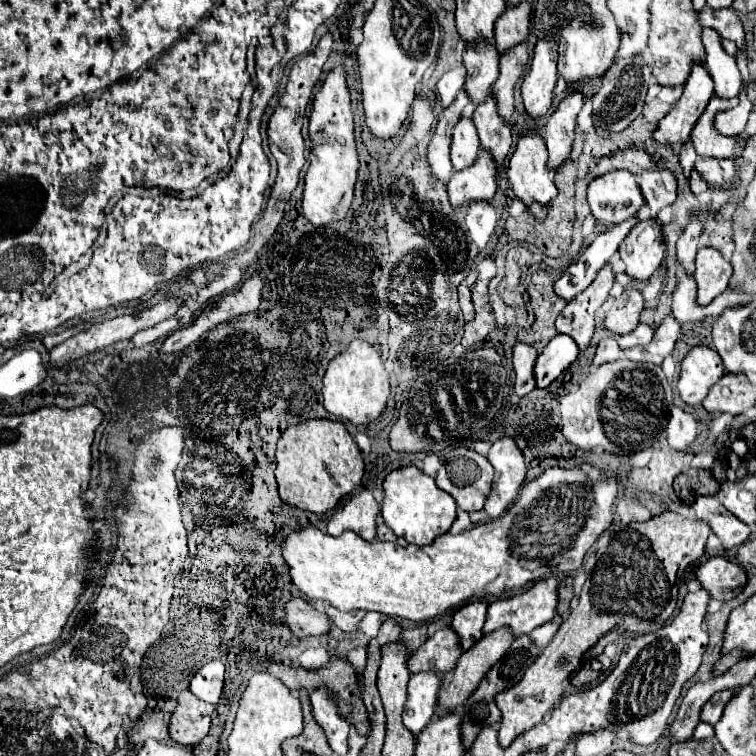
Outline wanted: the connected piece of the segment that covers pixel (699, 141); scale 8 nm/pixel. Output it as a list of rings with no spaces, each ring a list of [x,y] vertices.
[[[713,96],[705,108],[705,112],[701,114],[699,122],[693,128],[693,146],[697,150],[699,156],[717,156],[717,158],[739,158],[741,156],[741,146],[735,138],[723,136],[717,130],[713,130],[713,116],[717,112],[735,108],[739,104],[739,98],[729,98],[729,100],[721,100],[717,96]]]

